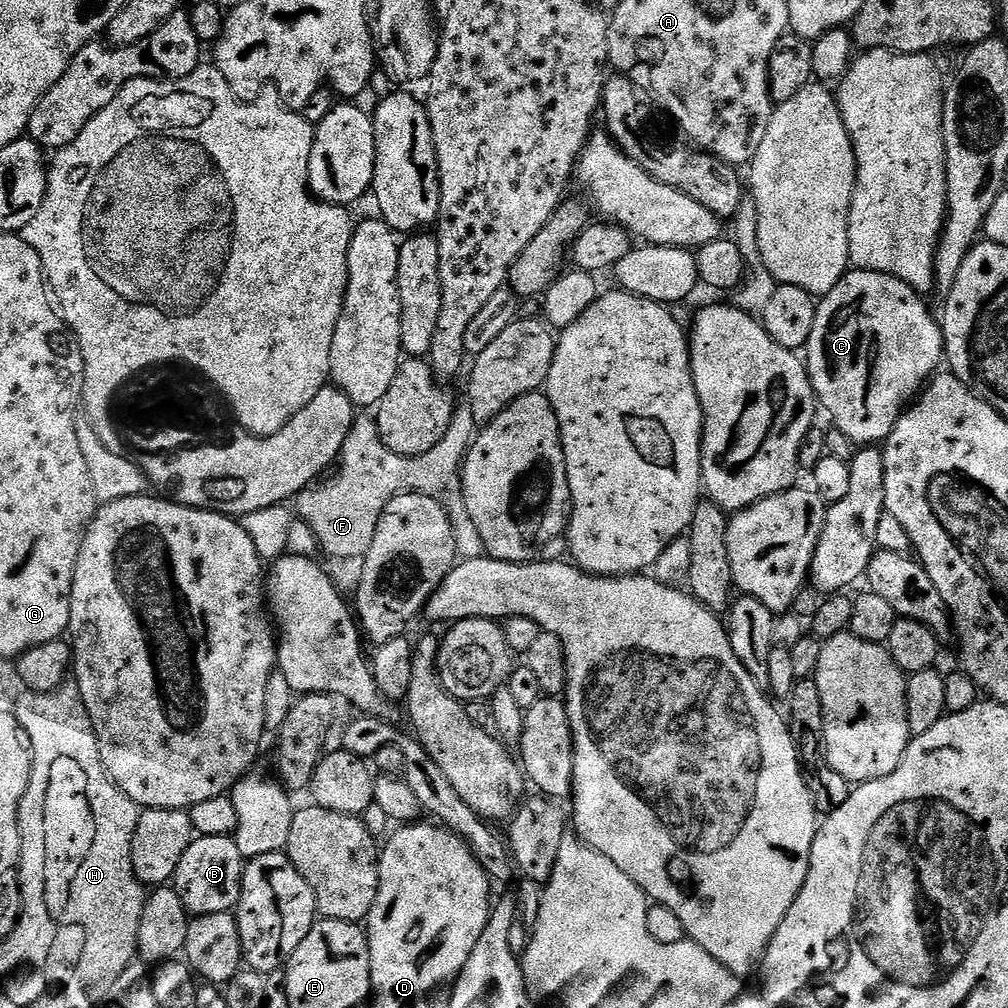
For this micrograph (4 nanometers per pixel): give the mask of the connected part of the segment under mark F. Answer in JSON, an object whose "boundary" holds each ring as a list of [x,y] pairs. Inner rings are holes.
{"boundary":[[[460,406],[450,430],[446,430],[446,438],[442,438],[434,450],[421,456],[399,456],[379,442],[349,442],[338,457],[340,473],[333,480],[325,479],[300,493],[299,519],[310,526],[321,549],[325,553],[328,551],[332,558],[364,557],[370,550],[370,542],[374,542],[374,530],[378,530],[382,510],[386,510],[389,502],[402,492],[420,492],[423,496],[442,498],[453,521],[463,521],[468,511],[464,505],[462,469],[477,435],[478,425],[471,408]]]}

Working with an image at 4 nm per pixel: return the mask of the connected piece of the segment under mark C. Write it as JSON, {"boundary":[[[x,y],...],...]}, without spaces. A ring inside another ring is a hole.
{"boundary":[[[849,270],[838,284],[817,303],[814,330],[810,330],[810,338],[808,339],[808,347],[806,349],[808,377],[812,383],[812,389],[816,392],[819,407],[823,411],[824,408],[828,411],[828,416],[836,423],[837,430],[846,439],[853,440],[853,445],[876,446],[887,440],[890,433],[894,430],[898,418],[904,413],[904,409],[913,403],[917,393],[927,385],[937,369],[941,367],[944,360],[944,333],[941,325],[938,323],[937,317],[935,320],[932,317],[931,310],[920,300],[923,300],[921,293],[916,292],[906,282],[900,281],[894,276],[887,276],[886,273]]]}

